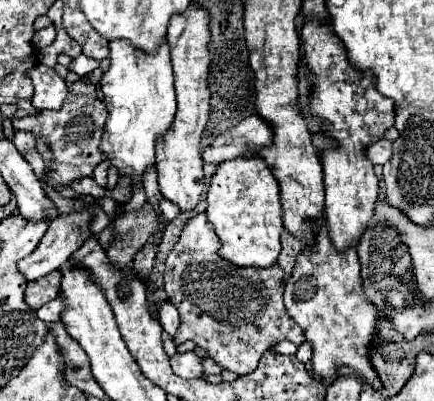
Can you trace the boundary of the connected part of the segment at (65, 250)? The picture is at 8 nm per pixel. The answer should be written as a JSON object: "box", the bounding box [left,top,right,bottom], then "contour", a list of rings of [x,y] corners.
{"box":[17,211,91,283],"contour":[[[81,211],[73,215],[63,213],[57,217],[57,221],[51,221],[37,249],[17,263],[19,273],[25,275],[25,279],[31,283],[59,269],[71,257],[77,245],[85,241],[85,233],[91,233],[89,219],[91,213]]]}

